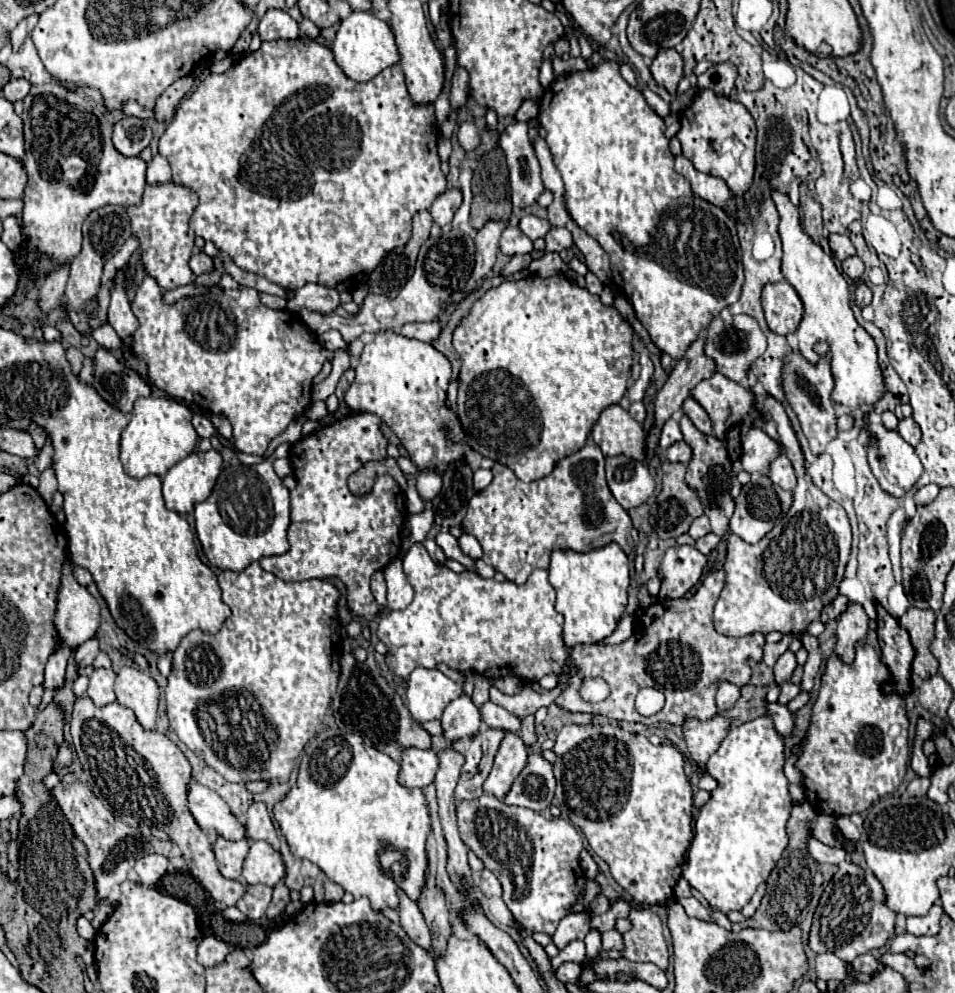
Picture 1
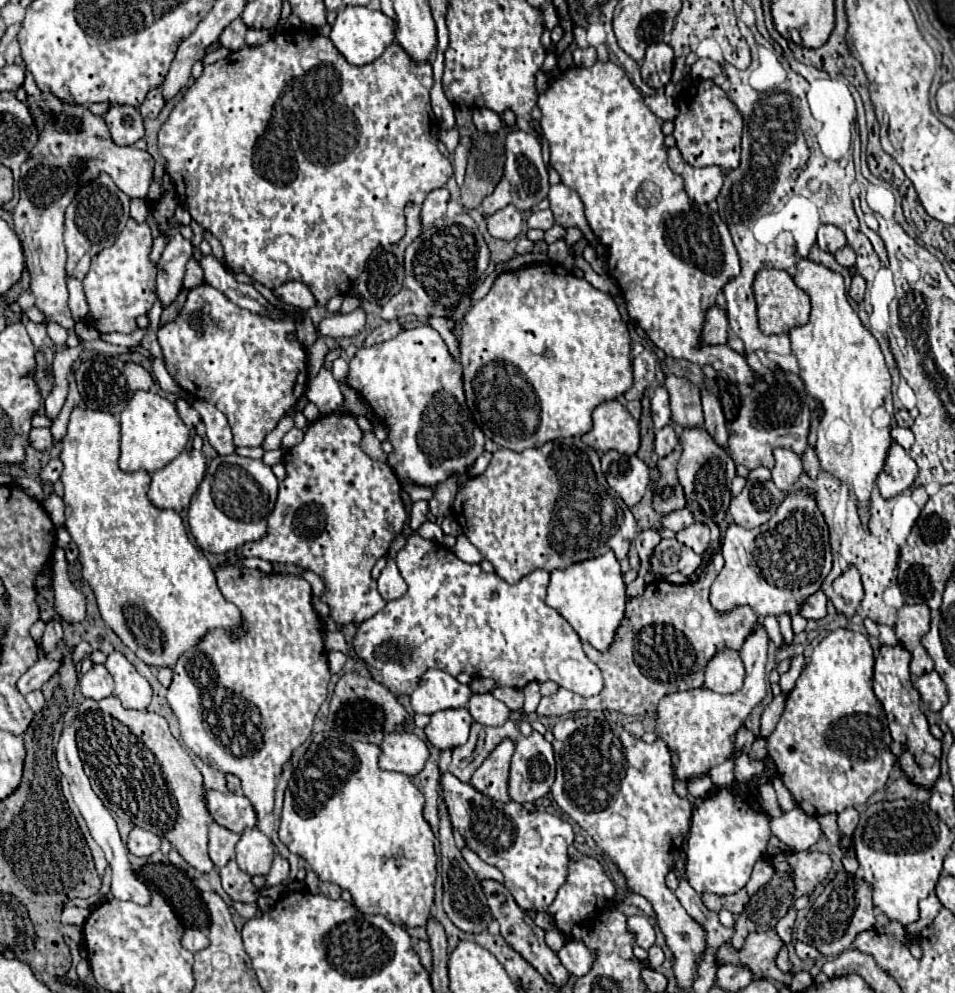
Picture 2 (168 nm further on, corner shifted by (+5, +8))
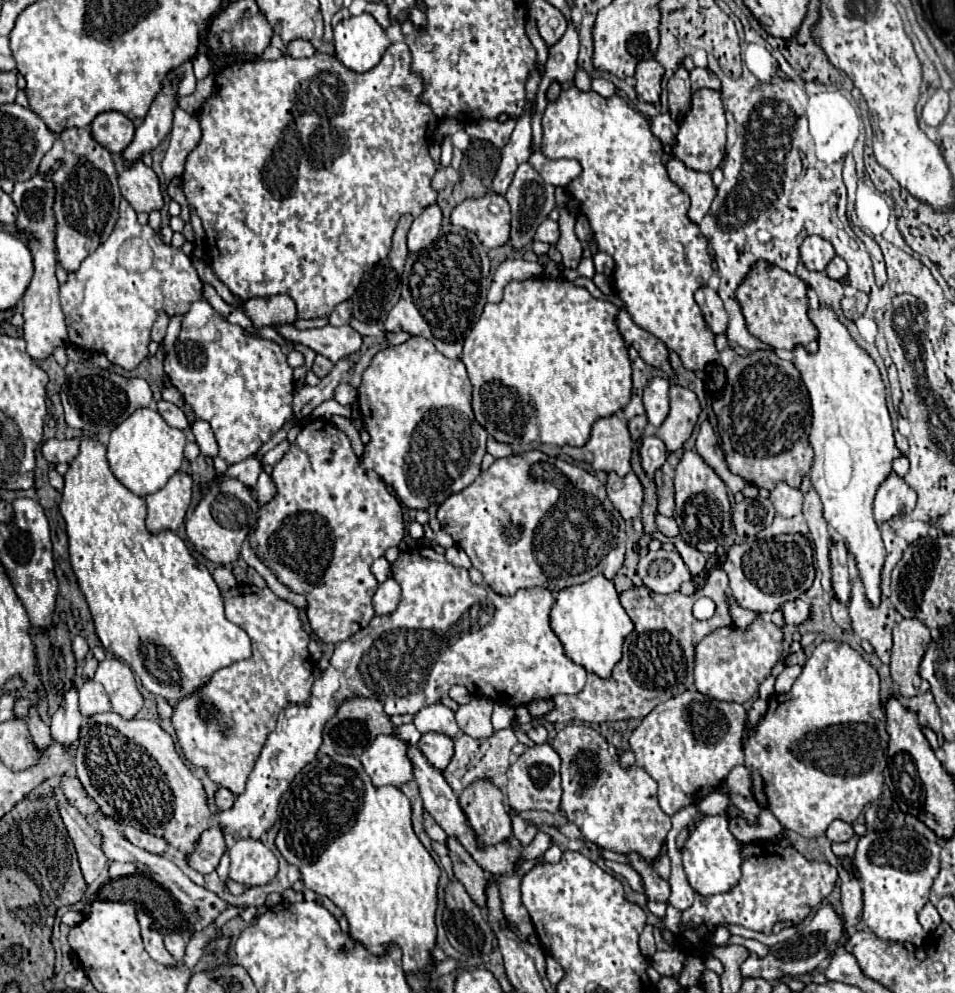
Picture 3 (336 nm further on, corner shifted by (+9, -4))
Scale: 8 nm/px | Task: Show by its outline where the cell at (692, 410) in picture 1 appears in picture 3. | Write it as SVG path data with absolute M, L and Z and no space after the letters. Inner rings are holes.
M673 385L669 389L669 399L671 399L671 411L665 423L657 429L657 437L665 441L667 451L677 451L691 437L701 407L697 395L679 385Z

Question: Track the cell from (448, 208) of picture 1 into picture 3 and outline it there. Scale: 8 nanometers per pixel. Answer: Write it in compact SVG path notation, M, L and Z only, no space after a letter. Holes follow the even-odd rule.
M429 205L411 225L409 235L407 235L407 247L409 251L419 251L423 247L427 247L441 231L441 221L443 221L443 213L439 209L439 205Z

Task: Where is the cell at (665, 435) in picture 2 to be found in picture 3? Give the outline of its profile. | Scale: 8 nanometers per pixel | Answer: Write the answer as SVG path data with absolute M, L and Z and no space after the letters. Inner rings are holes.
M651 435L651 437L643 437L643 445L641 445L641 465L645 469L647 475L653 475L667 459L667 449L665 449L665 443L657 437L657 435Z

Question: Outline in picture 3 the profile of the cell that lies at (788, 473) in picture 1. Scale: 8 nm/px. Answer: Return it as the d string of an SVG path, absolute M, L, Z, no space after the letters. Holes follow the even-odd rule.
M777 483L777 487L771 491L769 497L777 509L779 515L783 517L795 517L797 513L801 513L801 499L803 493L797 487L791 487L787 483Z

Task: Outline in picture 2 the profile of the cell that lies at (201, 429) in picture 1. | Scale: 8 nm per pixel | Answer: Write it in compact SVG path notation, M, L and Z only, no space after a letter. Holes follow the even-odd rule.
M177 399L177 401L175 401L175 407L177 407L179 417L181 417L189 427L195 427L195 425L201 421L199 413L197 413L185 399Z

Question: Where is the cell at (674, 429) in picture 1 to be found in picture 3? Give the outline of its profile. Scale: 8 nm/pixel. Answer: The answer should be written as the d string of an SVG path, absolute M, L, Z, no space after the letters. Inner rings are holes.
M655 377L649 381L649 385L645 387L645 395L643 395L643 405L647 411L647 421L653 427L659 427L667 415L669 415L669 381Z

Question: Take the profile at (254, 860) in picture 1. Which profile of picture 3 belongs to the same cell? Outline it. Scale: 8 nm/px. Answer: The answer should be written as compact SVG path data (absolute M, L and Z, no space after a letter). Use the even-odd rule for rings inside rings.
M251 837L239 839L231 849L231 869L229 877L245 887L265 885L277 873L277 859L275 855L261 843Z

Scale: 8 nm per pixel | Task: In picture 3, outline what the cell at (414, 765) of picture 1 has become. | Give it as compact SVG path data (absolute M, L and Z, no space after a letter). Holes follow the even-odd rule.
M379 735L375 739L373 747L369 747L369 751L365 751L365 755L361 755L361 763L375 787L383 787L383 785L401 787L413 779L413 763L407 755L407 745L401 739L397 739L395 735Z

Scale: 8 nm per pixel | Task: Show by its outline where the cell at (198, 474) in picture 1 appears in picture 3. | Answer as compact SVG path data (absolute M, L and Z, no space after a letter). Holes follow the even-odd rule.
M177 471L163 489L145 497L147 501L147 529L159 533L163 529L177 531L185 521L185 513L191 505L193 479L191 475Z

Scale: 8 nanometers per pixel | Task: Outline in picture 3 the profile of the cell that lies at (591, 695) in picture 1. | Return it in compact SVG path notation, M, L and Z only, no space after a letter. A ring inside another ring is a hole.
M431 547L405 551L391 565L393 579L401 585L401 603L391 615L377 615L371 623L359 629L353 637L339 643L331 657L331 667L323 671L311 691L311 705L289 705L281 711L277 729L269 735L265 749L261 751L247 789L235 799L229 811L217 813L217 823L223 833L233 839L253 837L259 839L277 819L277 805L281 795L291 785L293 777L315 759L321 745L321 731L325 723L335 715L337 707L351 697L379 699L389 717L415 715L421 707L437 703L453 685L463 685L475 697L487 697L493 703L507 703L511 707L527 705L533 699L551 699L561 693L581 693L585 687L587 671L575 665L563 649L549 625L549 607L553 605L553 593L545 587L529 587L517 591L513 597L497 595L489 585L475 585L469 579L469 571L451 565L445 555L435 553Z

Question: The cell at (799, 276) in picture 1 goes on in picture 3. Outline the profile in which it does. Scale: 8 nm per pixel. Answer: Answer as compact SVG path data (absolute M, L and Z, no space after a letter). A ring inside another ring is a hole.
M831 307L809 309L809 317L817 327L819 349L809 353L803 345L797 345L793 349L793 363L809 391L813 411L809 433L815 451L811 485L821 497L825 521L845 535L847 549L855 555L867 599L879 603L879 573L885 561L885 547L873 519L873 497L891 473L891 461L901 455L885 403L885 385L875 361L855 343Z

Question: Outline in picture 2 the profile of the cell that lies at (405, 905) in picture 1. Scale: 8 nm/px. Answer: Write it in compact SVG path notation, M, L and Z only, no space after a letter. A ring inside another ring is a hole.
M419 941L417 945L413 945L413 949L419 955L419 961L427 969L427 973L431 973L431 947L429 947L429 943L427 941Z

